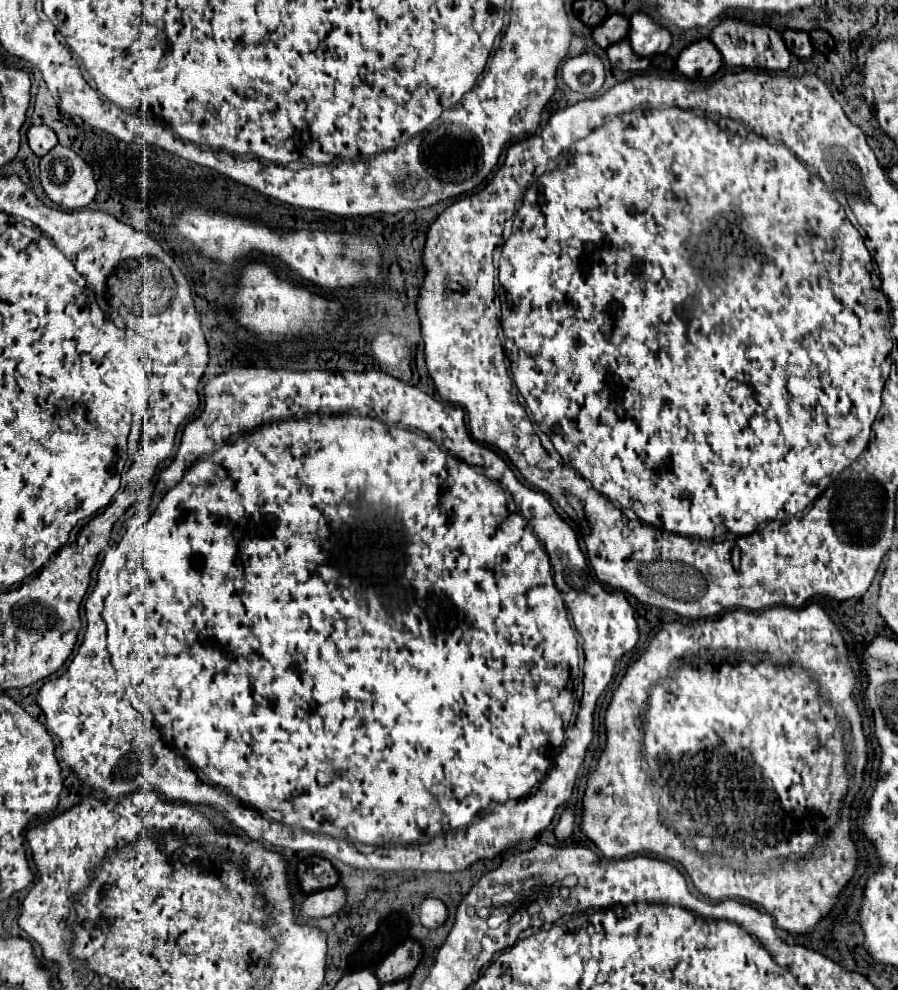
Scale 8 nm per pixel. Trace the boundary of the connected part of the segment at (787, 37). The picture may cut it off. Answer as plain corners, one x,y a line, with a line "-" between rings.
786,30
782,34
786,46
792,46
792,54
796,54
798,58
810,58
812,56
812,44
810,44
810,38
808,34
804,32
796,32
796,30

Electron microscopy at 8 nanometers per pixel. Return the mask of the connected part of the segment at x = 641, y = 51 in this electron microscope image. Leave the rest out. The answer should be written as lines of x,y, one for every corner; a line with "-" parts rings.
638,12
630,16
630,32
628,40
632,50
638,56
654,56
654,54
664,54
670,48
670,32
658,26
650,16

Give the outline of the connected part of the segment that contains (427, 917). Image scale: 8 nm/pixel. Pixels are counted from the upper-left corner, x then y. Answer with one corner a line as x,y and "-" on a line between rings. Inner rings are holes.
426,898
422,904
420,904
420,924
426,926
426,928
438,928
440,924
446,922
448,918
448,910
446,906
436,900
436,898

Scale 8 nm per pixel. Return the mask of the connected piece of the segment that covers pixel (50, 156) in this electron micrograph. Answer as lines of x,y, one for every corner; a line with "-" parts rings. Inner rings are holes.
60,144
40,158
40,184
46,196
62,210
82,210
96,196
96,182
94,182
90,166
86,166
86,162
76,152

